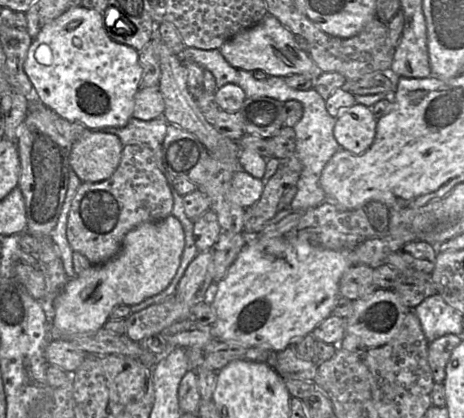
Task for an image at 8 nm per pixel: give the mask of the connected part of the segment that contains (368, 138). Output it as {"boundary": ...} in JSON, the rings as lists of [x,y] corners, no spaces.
{"boundary":[[[356,103],[336,118],[334,138],[342,149],[361,155],[375,140],[377,121],[370,107]]]}

